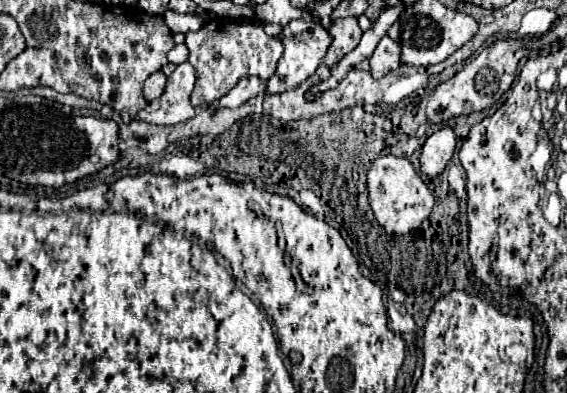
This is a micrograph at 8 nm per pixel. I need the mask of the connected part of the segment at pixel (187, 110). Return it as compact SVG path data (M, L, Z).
M188 61L180 63L176 71L168 77L164 93L140 110L137 118L150 124L174 125L194 117L194 107L190 105L194 81L196 81L194 67Z

